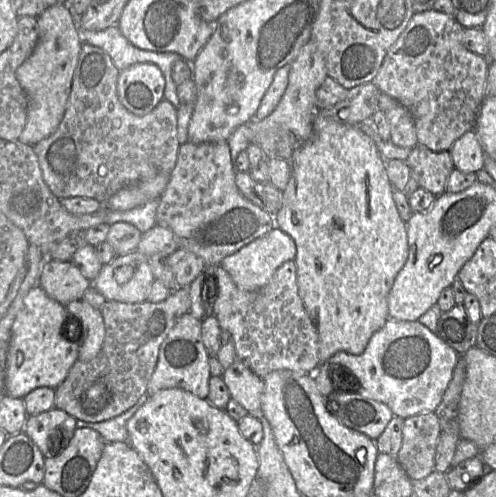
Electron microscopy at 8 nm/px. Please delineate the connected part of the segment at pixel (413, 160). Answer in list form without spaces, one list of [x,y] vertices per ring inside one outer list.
[[[417,144],[405,160],[419,187],[439,196],[445,192],[446,181],[454,169],[449,151],[434,152]]]

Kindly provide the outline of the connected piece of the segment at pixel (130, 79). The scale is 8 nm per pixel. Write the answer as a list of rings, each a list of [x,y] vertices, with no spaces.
[[[138,63],[121,70],[117,80],[120,102],[131,113],[149,113],[164,99],[165,78],[153,63]]]

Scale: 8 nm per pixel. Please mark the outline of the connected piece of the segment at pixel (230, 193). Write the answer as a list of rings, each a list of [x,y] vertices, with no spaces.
[[[227,141],[180,144],[176,165],[159,198],[156,225],[170,229],[179,249],[196,254],[206,265],[220,265],[225,257],[277,227],[274,216],[240,193],[235,175]]]

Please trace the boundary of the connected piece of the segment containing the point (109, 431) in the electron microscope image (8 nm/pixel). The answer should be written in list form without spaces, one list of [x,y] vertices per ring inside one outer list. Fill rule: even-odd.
[[[145,392],[135,405],[129,408],[115,418],[102,422],[85,422],[76,420],[77,428],[91,428],[104,438],[106,443],[109,442],[128,442],[127,421],[135,414],[135,412],[143,406],[148,400],[149,396]]]

